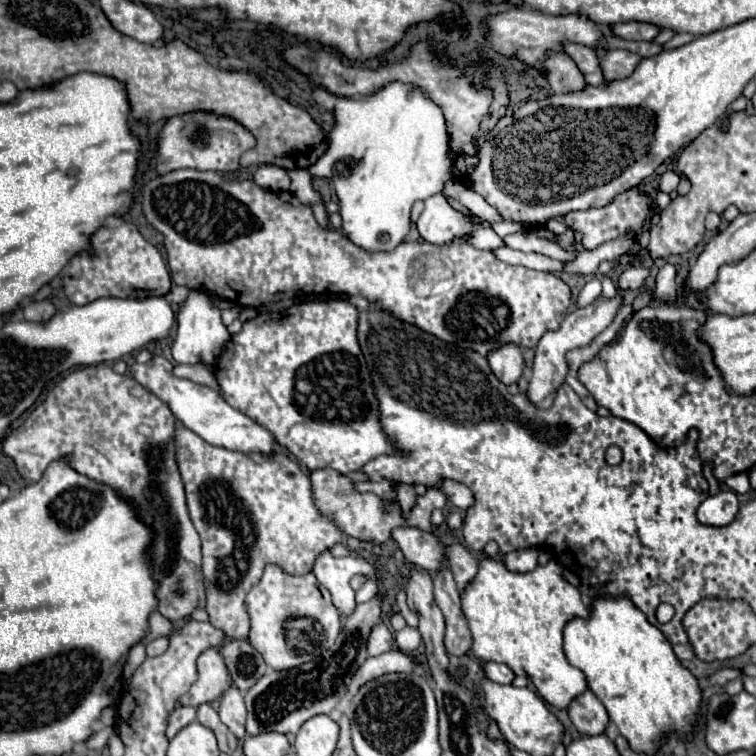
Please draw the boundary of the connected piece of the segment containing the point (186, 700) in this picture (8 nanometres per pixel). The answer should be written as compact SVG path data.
M214 648L200 654L200 658L198 658L198 674L200 674L198 680L180 698L182 706L198 708L204 702L220 700L222 694L232 686L230 672L226 670L224 658Z

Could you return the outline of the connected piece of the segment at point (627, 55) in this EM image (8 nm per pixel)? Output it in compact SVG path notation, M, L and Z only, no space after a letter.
M596 48L596 54L602 62L602 70L604 70L604 76L608 80L618 80L618 78L628 78L638 62L642 60L638 54L634 52L628 52L628 50L612 50L612 52L606 52L604 48Z

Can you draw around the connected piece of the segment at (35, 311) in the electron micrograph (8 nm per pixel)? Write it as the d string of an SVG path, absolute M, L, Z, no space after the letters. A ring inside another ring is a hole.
M42 300L42 302L30 302L24 306L24 316L30 322L48 322L56 314L56 308L52 302Z

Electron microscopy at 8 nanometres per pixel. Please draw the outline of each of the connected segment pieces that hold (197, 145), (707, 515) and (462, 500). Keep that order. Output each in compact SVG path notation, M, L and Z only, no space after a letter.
M192 112L182 116L168 118L164 124L160 142L158 142L158 172L170 172L178 168L194 168L194 170L216 170L216 172L234 172L238 166L238 156L250 148L254 148L254 136L234 122L232 118L208 114L208 112Z
M724 490L724 492L718 492L716 496L708 496L700 504L696 516L698 516L698 522L720 528L720 526L728 526L736 518L738 508L740 508L740 502L736 494L730 490Z
M444 478L444 480L438 482L436 488L442 490L442 492L446 494L446 498L448 498L456 508L466 510L468 506L474 504L474 496L472 496L472 492L470 492L464 484L460 484L460 482L454 482L454 480Z

